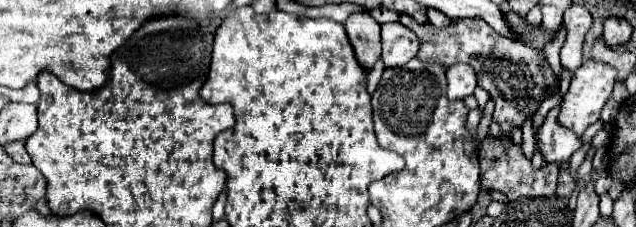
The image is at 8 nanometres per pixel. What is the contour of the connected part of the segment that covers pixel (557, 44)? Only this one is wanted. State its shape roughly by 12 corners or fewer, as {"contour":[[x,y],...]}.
{"contour":[[561,27],[544,46],[544,55],[557,79],[562,75],[560,50],[567,32]]}

